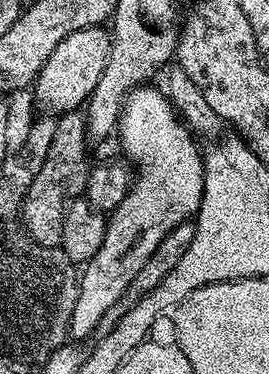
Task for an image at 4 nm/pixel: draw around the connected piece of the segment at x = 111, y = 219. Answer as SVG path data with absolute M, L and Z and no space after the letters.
M153 84L136 86L125 95L115 134L121 137L124 157L135 167L135 177L127 196L108 215L99 252L95 252L80 271L77 299L69 321L69 332L74 339L85 338L100 327L107 308L125 295L131 280L135 280L135 272L147 264L147 256L159 248L163 236L167 236L171 228L190 221L203 200L205 160L202 151L199 146L197 150L194 135L181 121L172 102Z

